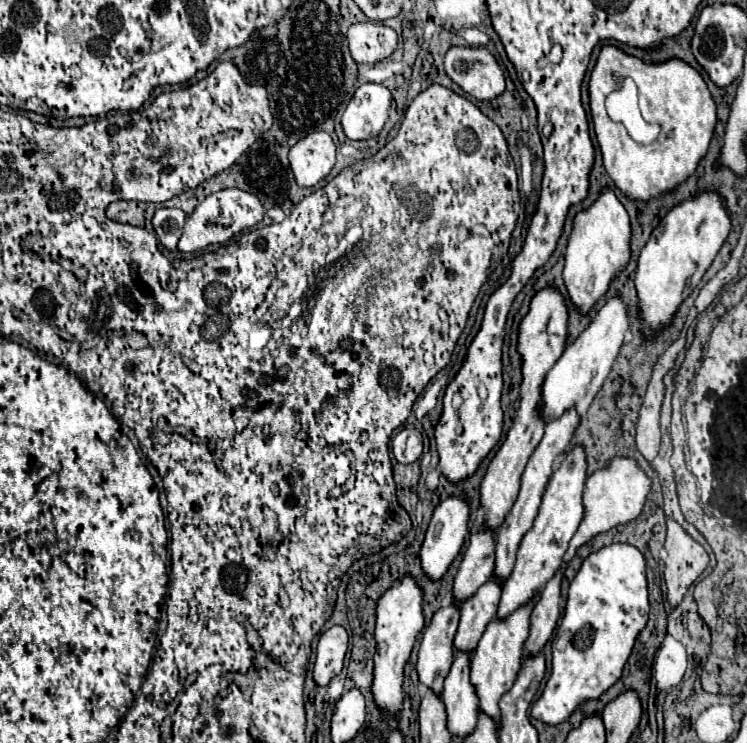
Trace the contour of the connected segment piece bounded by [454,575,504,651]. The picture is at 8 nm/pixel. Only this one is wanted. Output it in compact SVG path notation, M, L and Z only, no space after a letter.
M492 575L468 603L460 605L460 625L454 637L454 649L476 649L486 625L496 617L496 603L500 603L502 587L504 583L496 583L496 575Z

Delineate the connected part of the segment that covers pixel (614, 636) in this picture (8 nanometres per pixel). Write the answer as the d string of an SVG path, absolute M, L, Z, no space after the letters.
M612 543L584 559L568 589L560 631L552 641L552 673L530 713L548 725L558 725L586 699L598 699L612 687L628 661L638 633L648 621L646 561L628 543Z

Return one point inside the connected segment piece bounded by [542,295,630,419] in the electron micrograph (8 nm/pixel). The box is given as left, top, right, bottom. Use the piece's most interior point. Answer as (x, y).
(577, 376)

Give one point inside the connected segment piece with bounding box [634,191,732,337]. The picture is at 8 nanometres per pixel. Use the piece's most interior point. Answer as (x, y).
(685, 242)

